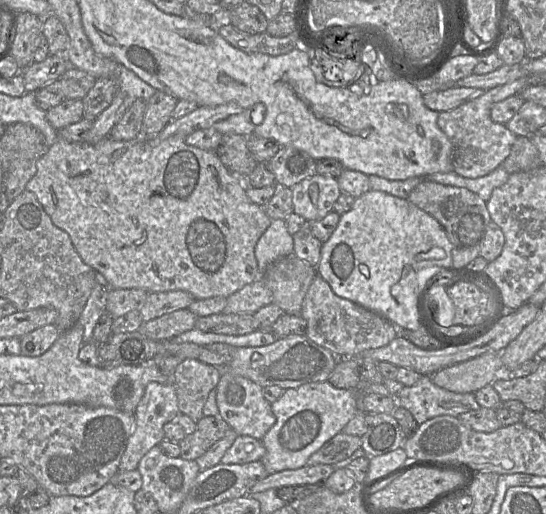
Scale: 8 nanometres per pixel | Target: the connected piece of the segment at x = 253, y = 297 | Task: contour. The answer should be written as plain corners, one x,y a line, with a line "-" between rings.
261,279
230,295
222,314
254,314
272,301
272,293

